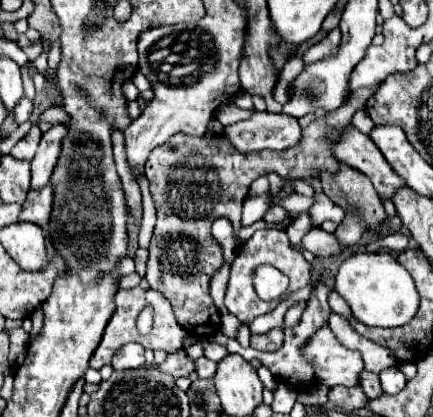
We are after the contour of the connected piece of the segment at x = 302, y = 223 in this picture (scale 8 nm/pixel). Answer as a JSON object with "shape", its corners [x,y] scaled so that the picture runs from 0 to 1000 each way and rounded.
{"shape":[[[695,511],[695,516],[667,540],[667,549],[663,549],[663,568],[667,568],[672,592],[700,597],[700,592],[695,592],[695,573],[700,573],[700,564],[704,564],[714,549],[718,549],[714,516],[709,516],[709,511]]]}

